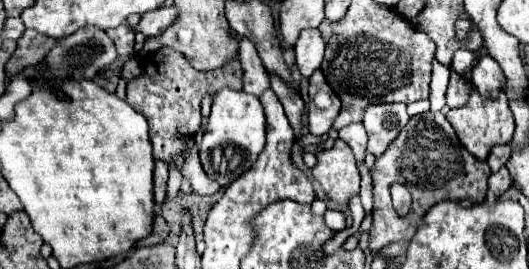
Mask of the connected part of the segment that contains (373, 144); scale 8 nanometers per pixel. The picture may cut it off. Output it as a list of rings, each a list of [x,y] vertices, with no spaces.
[[[373,104],[365,108],[363,126],[369,134],[367,150],[375,156],[385,152],[391,140],[407,124],[409,114],[405,104]]]

